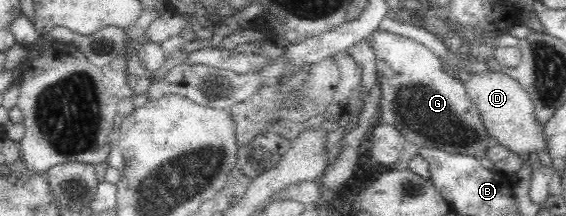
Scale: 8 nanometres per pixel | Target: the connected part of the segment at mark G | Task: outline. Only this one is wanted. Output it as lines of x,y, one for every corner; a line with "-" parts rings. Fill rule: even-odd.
380,29
365,40
375,56
376,86
380,91
378,122
396,127
409,146
435,148
450,154
481,158
488,146
497,143
488,134
480,111
466,94
464,83
444,71
433,51
412,38

